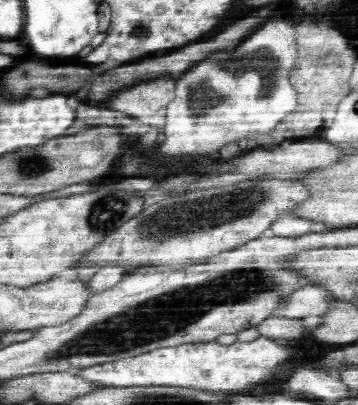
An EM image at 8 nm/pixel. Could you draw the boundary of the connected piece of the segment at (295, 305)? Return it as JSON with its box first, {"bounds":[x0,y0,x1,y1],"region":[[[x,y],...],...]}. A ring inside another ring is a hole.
{"bounds":[274,287,338,319],"region":[[[304,287],[292,293],[286,300],[281,300],[274,316],[286,319],[303,319],[310,316],[325,315],[329,311],[330,303],[338,301],[337,298],[326,287]]]}

